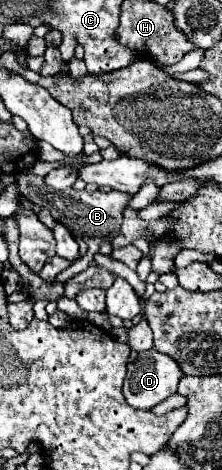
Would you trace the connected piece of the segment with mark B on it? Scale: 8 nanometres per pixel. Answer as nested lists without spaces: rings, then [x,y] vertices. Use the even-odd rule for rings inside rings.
[[[21,172],[19,174],[19,188],[21,188],[21,194],[39,204],[39,206],[47,206],[51,216],[65,224],[77,238],[85,238],[89,242],[85,242],[89,246],[89,254],[95,256],[95,252],[99,252],[101,244],[107,242],[107,240],[113,240],[119,230],[121,230],[121,222],[123,222],[123,210],[125,206],[129,204],[131,200],[131,194],[123,194],[123,192],[117,192],[117,190],[111,190],[111,192],[87,192],[87,190],[63,190],[63,192],[53,192],[49,190],[45,184],[43,184],[43,178],[41,176],[33,176],[33,174],[27,174],[27,172]]]

